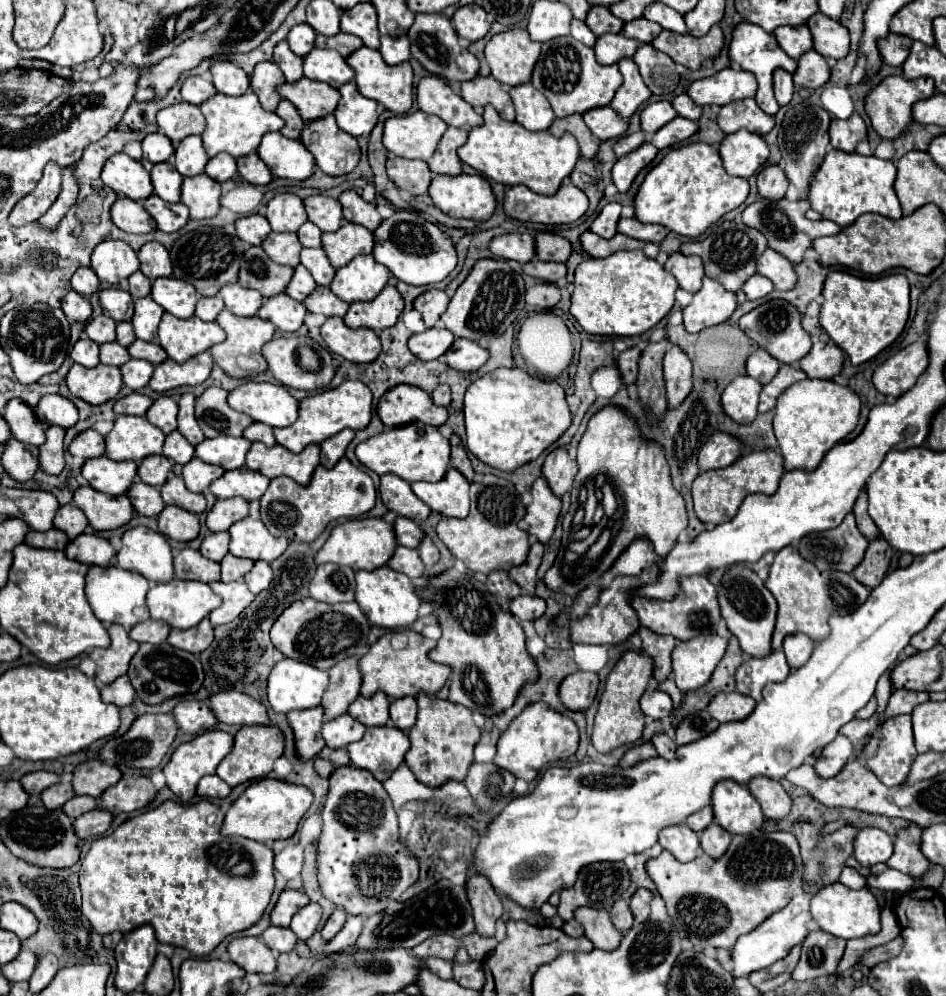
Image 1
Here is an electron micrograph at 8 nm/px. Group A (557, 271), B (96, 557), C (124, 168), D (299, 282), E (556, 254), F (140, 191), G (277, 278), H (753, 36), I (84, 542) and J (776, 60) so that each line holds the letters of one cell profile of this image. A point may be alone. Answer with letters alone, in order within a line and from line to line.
A
B I
C F
D
E
G
H J

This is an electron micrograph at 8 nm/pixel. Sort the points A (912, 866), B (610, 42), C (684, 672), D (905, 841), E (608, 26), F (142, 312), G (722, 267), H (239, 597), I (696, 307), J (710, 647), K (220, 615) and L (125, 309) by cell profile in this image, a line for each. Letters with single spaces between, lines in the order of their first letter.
A D
B
C J
E
F
G
H K
I
L

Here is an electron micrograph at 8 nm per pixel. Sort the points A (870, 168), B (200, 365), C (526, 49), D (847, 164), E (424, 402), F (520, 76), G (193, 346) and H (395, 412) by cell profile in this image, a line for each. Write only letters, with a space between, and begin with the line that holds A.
A D
B
C F
E H
G

